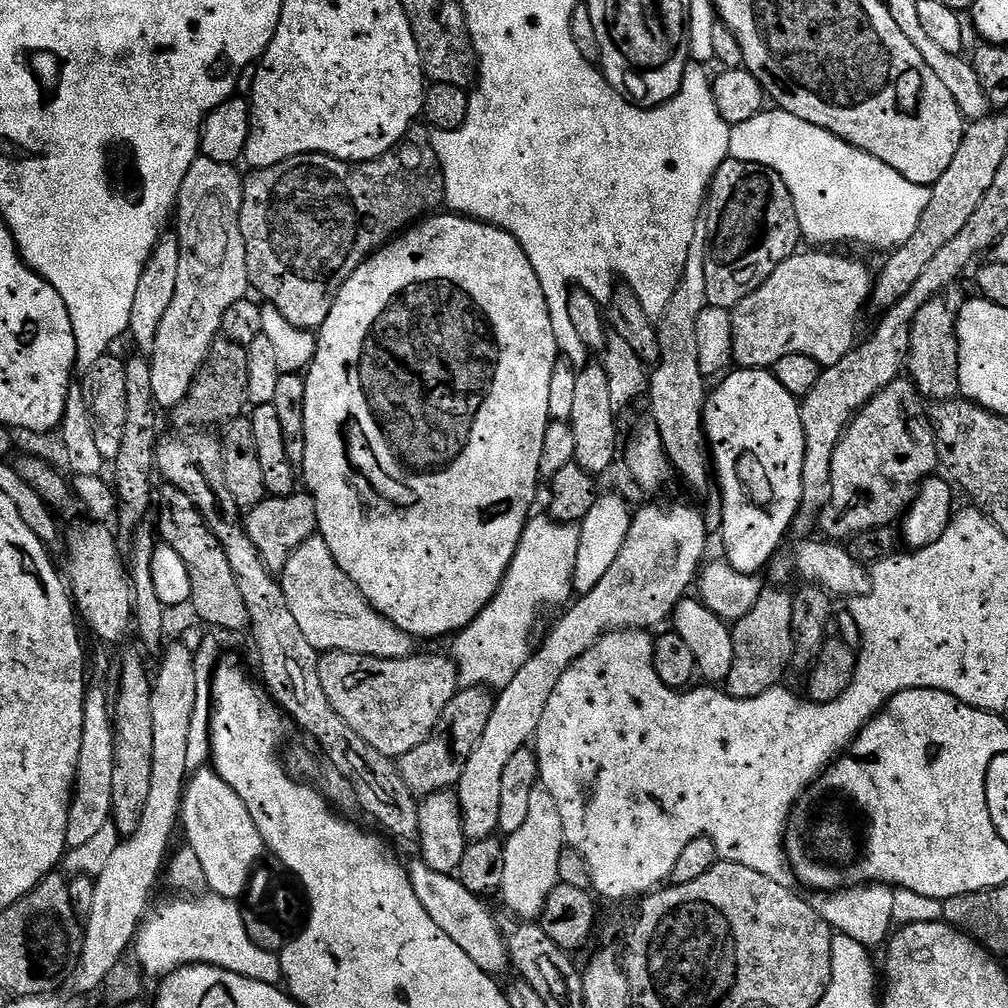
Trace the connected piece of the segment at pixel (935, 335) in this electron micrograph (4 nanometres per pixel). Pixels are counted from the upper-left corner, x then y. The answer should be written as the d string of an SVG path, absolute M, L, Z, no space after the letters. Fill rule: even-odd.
M944 298L926 302L914 318L906 372L916 385L916 391L921 397L928 399L929 396L929 401L954 400L961 395L962 386L958 382L956 312Z

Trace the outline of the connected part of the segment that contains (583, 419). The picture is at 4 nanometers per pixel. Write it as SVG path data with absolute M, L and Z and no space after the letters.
M600 362L585 364L576 373L574 387L574 414L570 421L574 434L574 454L576 455L574 462L586 472L599 474L598 472L606 471L615 460L618 460L618 448L616 452L616 418L618 418L618 412L613 403L610 402L609 379L606 378L606 370L603 365Z

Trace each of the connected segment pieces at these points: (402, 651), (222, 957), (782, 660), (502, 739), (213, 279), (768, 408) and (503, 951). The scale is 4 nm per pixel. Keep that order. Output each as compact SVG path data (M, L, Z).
M319 534L311 536L290 556L283 572L279 573L278 581L286 598L286 606L290 606L290 614L294 614L294 622L298 622L306 642L310 642L310 646L314 646L317 652L345 652L391 660L413 655L414 637L406 634L406 630L398 630L398 626L394 626L380 616L378 610L374 610L374 606L360 593L358 586L354 586L354 582L350 582L350 578L342 574L342 566L334 562L330 546L326 546Z
M176 894L173 900L162 901L156 913L154 908L147 917L138 936L139 971L145 977L163 978L191 964L209 964L242 974L242 978L279 985L282 980L279 955L262 950L262 946L254 946L250 934L246 934L244 912L240 906L235 900L215 894L200 894L195 898Z
M765 587L760 593L758 602L742 619L731 625L734 638L734 666L730 666L730 674L726 681L728 695L745 700L758 698L758 694L766 694L766 690L777 687L784 676L784 671L789 671L792 662L792 598L793 593L784 588Z
M648 504L641 512L637 511L632 518L632 525L626 534L626 543L614 558L614 566L606 570L602 582L594 586L594 590L583 593L567 609L568 613L552 628L552 633L544 640L544 645L531 653L525 665L514 675L514 680L504 687L496 696L496 705L486 722L486 730L482 730L482 738L478 746L474 746L474 754L470 754L470 762L466 762L466 770L462 770L462 778L458 785L460 813L464 835L469 841L484 840L488 836L496 836L498 832L498 806L502 791L502 774L506 765L518 750L529 747L540 731L542 714L546 710L546 702L550 702L550 694L554 694L554 686L562 682L562 674L590 646L594 646L608 632L624 632L628 628L652 630L655 624L669 619L678 602L689 595L688 587L693 587L702 565L705 563L704 551L708 548L710 535L706 530L703 511L699 507L691 508L688 504Z
M200 156L190 170L186 170L186 179L180 183L174 209L174 235L180 239L178 286L174 286L174 302L170 302L170 310L166 310L162 326L158 326L158 338L154 338L154 350L150 353L150 386L154 386L154 398L161 409L175 408L190 394L199 368L206 362L212 344L221 335L220 327L226 310L230 310L234 302L245 299L250 292L246 242L240 225L244 193L244 176L240 170L239 167Z
M737 367L735 370L729 371L727 375L719 381L720 385L716 389L707 393L704 402L704 434L706 443L710 449L710 460L714 465L714 476L718 481L718 487L721 492L724 509L722 510L722 539L724 538L724 552L726 555L726 563L734 570L738 570L747 576L755 576L763 573L763 568L772 560L772 555L780 548L780 543L784 540L784 535L789 535L792 527L792 519L796 516L796 512L800 509L800 499L804 491L802 490L802 462L804 461L804 427L802 426L802 418L800 417L800 400L790 394L790 390L786 390L786 386L782 386L782 382L778 382L778 378L773 376L771 371L762 368L742 368Z
M413 859L413 864L407 865L408 877L414 886L414 894L418 894L418 902L426 906L426 914L434 918L437 926L442 926L474 962L478 962L480 969L493 978L500 978L504 971L509 971L510 961L508 959L508 942L505 933L500 932L496 925L496 920L492 917L492 912L487 908L485 901L479 896L475 896L455 875L447 876L438 874L436 870L430 870L423 860Z

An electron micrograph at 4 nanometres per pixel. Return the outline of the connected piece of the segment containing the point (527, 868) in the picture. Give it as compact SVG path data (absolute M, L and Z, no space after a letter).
M536 787L530 794L530 811L526 813L526 823L513 836L504 840L506 871L502 873L499 895L504 896L504 904L524 922L535 921L544 912L546 898L560 883L558 878L558 858L566 847L562 830L562 814L558 814L558 802L550 795L550 790Z

